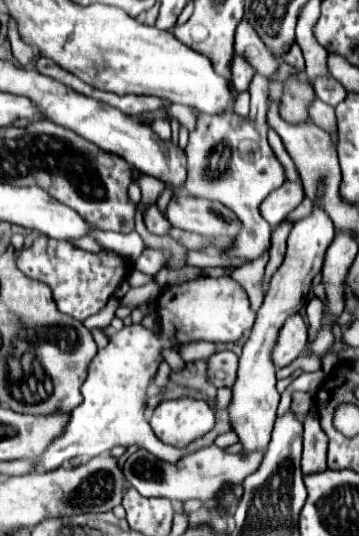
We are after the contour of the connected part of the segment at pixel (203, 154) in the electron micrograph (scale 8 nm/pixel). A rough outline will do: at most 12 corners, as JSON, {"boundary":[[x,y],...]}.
{"boundary":[[268,79],[248,117],[200,115],[186,195],[220,201],[270,249],[260,203],[284,183],[266,141]]}

